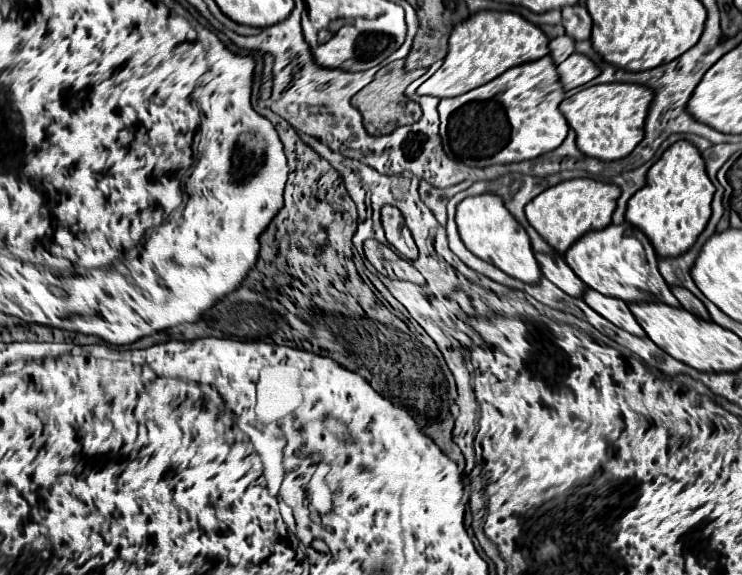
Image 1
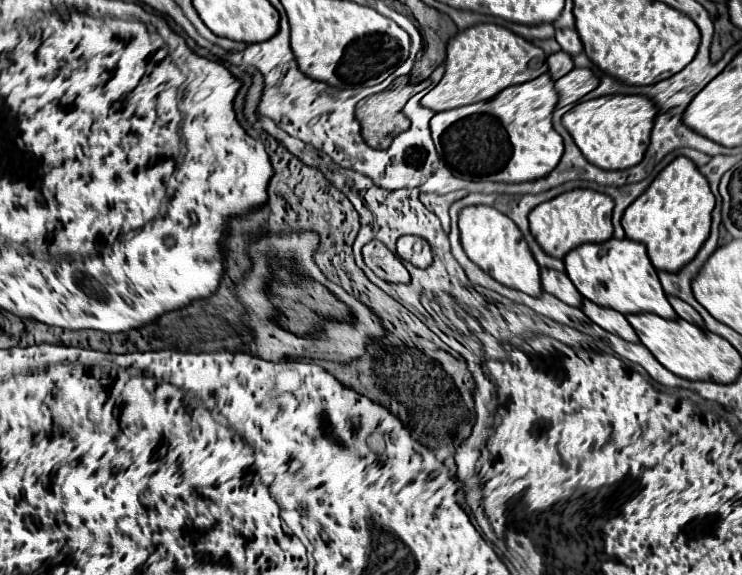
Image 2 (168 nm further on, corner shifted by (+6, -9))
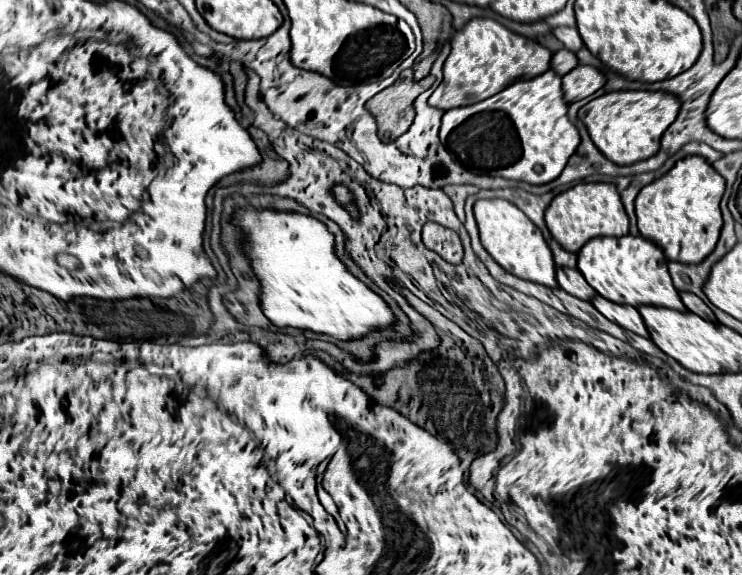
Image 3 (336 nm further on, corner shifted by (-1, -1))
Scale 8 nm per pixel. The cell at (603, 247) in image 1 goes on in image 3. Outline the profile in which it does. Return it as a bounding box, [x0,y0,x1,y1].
[578,237,686,311]

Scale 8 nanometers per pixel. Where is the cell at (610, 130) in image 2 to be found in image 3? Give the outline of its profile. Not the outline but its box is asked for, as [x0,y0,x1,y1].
[578,91,680,165]

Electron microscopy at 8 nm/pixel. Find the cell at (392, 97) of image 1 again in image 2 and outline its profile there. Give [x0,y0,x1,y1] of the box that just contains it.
[355,83,427,149]

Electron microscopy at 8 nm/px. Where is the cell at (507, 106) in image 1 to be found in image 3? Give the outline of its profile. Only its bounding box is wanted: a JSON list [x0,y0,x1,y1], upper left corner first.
[440,69,580,185]

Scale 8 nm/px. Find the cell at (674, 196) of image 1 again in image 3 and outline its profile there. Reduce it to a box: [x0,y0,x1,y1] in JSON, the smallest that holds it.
[636,155,724,263]

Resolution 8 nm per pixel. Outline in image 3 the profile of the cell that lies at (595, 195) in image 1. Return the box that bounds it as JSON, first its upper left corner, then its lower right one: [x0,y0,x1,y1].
[546,183,630,253]

